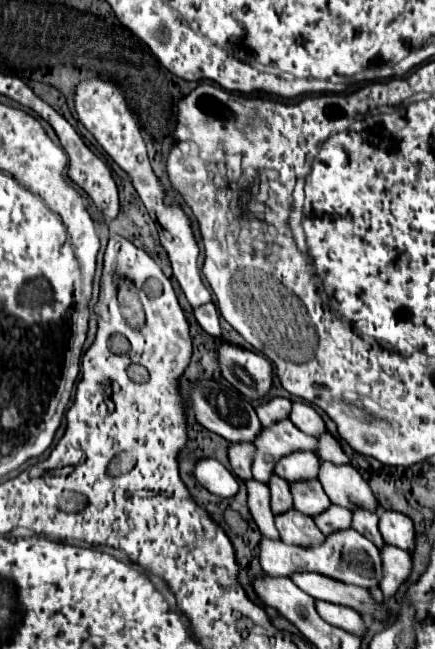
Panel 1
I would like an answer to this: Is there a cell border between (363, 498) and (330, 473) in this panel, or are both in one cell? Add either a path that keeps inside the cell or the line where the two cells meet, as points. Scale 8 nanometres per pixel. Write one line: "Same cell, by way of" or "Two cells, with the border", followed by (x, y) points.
Same cell, by way of (346, 483)

